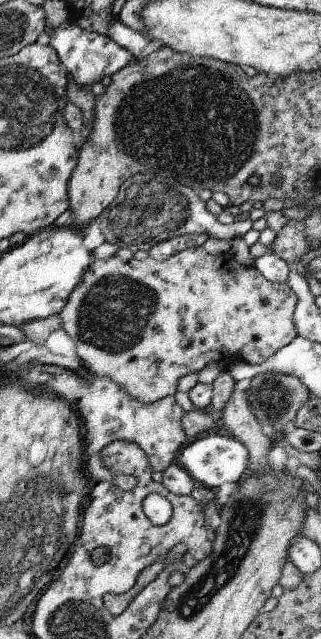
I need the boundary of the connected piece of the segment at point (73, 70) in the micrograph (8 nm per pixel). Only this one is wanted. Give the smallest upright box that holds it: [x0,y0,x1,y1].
[50,22,138,86]

